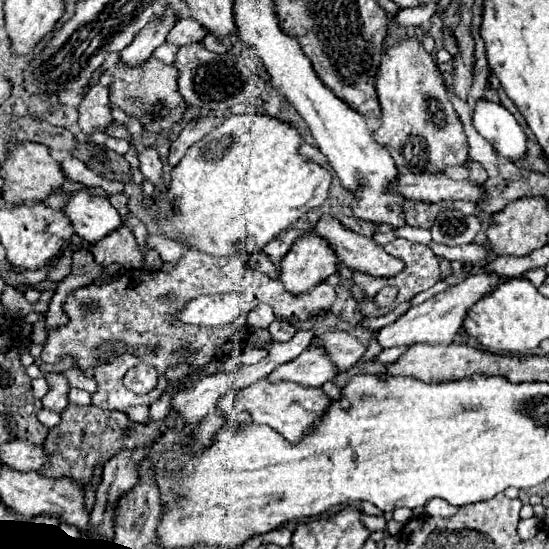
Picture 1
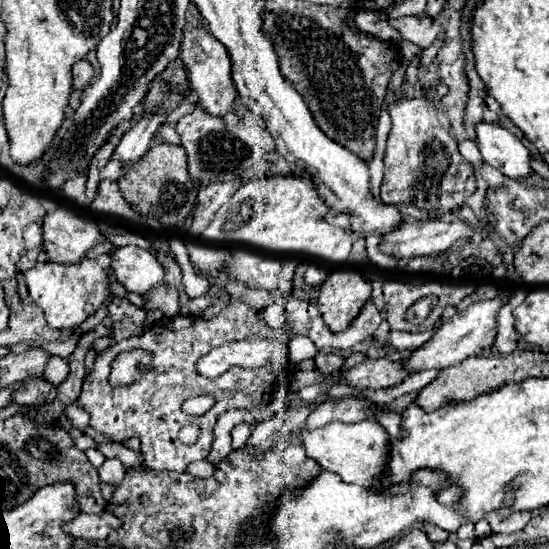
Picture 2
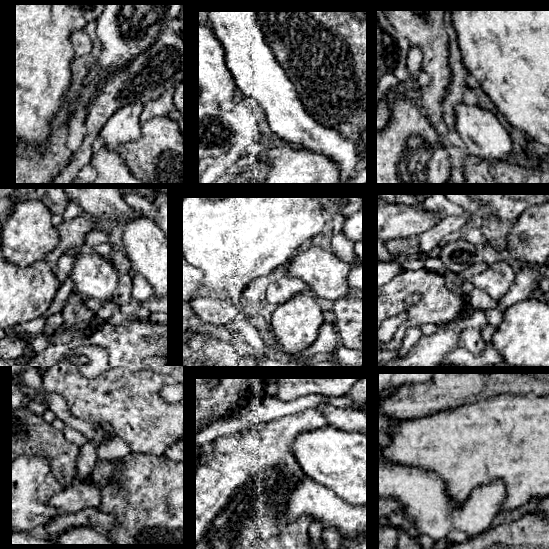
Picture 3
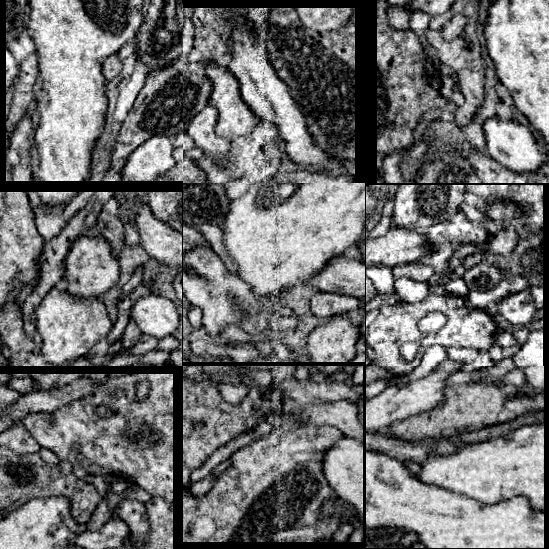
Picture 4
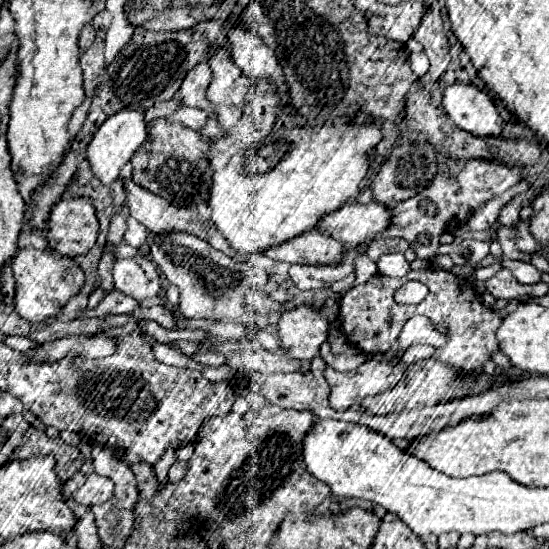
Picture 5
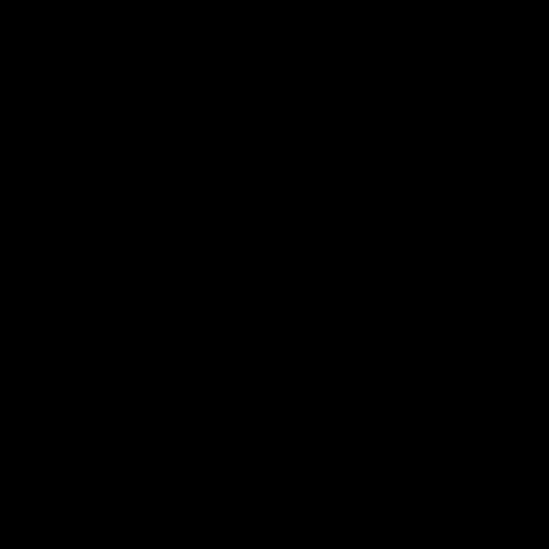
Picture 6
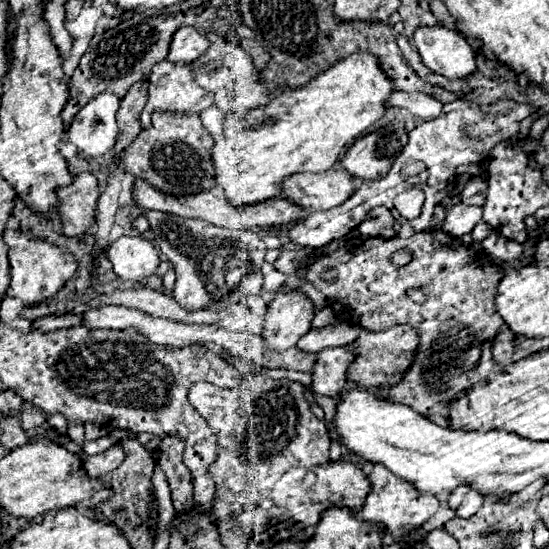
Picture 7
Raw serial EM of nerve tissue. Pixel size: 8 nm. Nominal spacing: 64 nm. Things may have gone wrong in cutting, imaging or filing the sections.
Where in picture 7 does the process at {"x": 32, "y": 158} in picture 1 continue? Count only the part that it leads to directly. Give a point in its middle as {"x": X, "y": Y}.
{"x": 78, "y": 205}

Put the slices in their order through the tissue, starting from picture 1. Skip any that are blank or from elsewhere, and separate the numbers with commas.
1, 2, 3, 4, 5, 7

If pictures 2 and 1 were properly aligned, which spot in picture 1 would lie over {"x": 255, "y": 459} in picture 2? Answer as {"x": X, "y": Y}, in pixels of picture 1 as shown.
{"x": 202, "y": 409}

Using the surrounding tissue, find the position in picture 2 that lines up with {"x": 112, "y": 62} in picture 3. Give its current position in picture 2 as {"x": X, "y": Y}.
{"x": 118, "y": 89}

